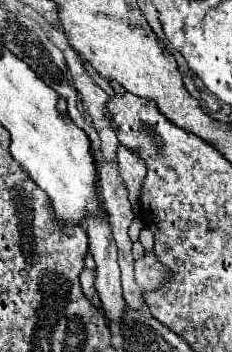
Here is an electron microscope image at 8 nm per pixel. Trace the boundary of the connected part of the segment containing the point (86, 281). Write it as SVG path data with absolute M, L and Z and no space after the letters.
M84 269L82 273L80 273L80 285L82 285L82 291L84 291L84 295L86 295L86 299L94 305L94 307L102 307L102 303L100 303L100 297L98 297L98 293L96 293L96 289L94 289L94 279L96 279L96 271L90 271L90 269Z

